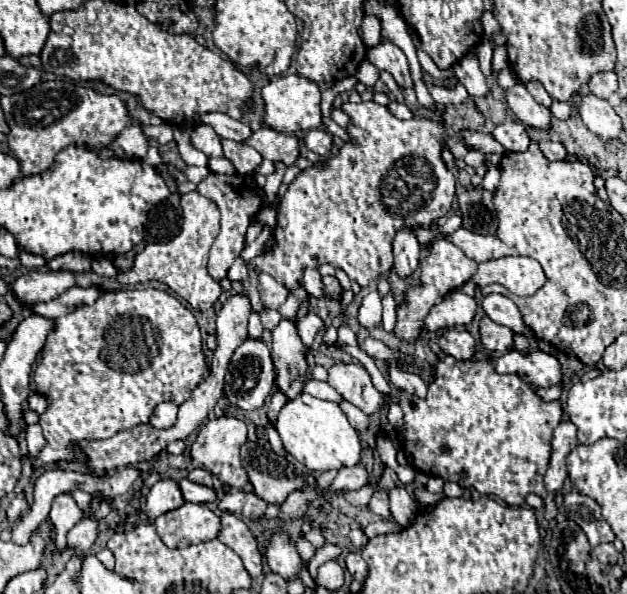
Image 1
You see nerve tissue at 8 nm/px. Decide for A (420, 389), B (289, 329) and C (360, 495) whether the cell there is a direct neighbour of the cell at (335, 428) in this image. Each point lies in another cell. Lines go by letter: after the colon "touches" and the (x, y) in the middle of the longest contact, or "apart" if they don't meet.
A: apart
B: touches (295, 397)
C: apart

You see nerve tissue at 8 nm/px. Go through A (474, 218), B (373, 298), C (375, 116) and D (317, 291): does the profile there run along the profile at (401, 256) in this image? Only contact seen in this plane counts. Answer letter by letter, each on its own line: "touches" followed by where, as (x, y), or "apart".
A: apart
B: apart
C: touches (393, 240)
D: apart

